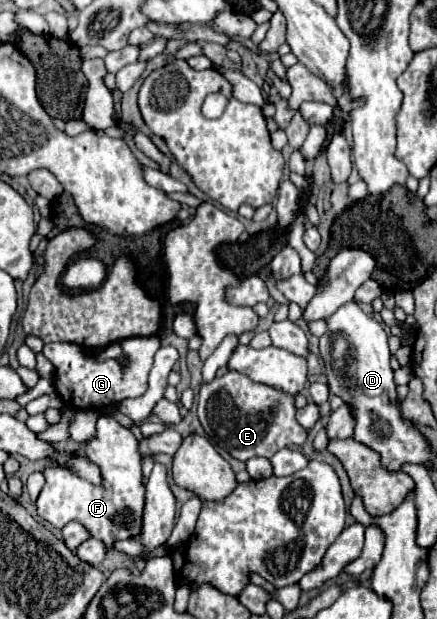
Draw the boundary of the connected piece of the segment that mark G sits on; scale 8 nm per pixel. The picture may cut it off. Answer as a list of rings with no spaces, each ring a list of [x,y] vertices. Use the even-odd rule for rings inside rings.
[[[155,335],[133,337],[121,341],[121,347],[123,353],[129,357],[127,369],[121,369],[121,365],[115,359],[97,361],[95,357],[87,357],[75,343],[47,343],[43,347],[43,355],[55,365],[55,389],[67,407],[103,409],[107,405],[117,405],[123,399],[139,397],[147,391],[147,377],[153,365],[153,355],[161,347],[160,339]]]

